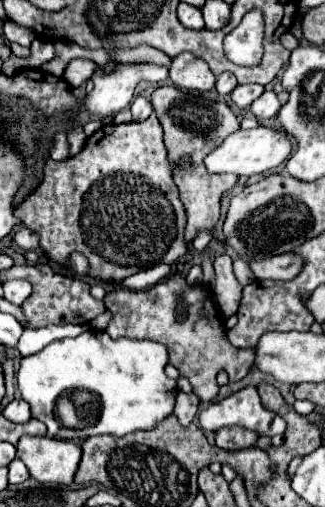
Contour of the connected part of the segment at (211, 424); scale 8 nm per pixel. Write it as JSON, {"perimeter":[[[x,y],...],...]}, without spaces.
{"perimeter":[[[256,387],[240,389],[238,393],[208,405],[200,411],[198,421],[204,431],[218,431],[230,425],[242,425],[268,437],[286,431],[286,421],[262,405]]]}

